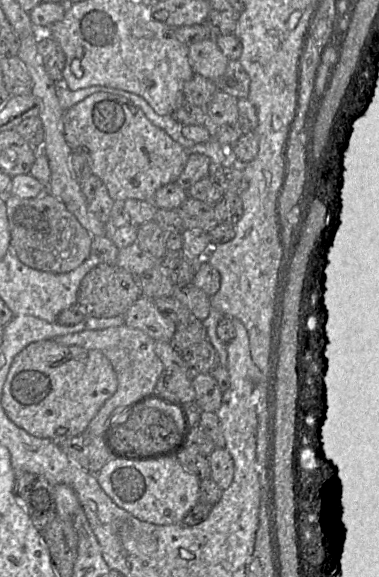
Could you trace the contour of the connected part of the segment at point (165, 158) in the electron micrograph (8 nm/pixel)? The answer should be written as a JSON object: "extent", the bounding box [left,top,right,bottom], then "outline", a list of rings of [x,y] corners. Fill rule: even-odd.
{"extent":[64,93,189,202],"outline":[[[107,93],[91,95],[65,110],[64,135],[72,152],[86,157],[92,174],[102,180],[114,202],[129,199],[153,201],[161,187],[177,182],[189,157],[189,152],[154,125],[139,107],[124,97]]]}

